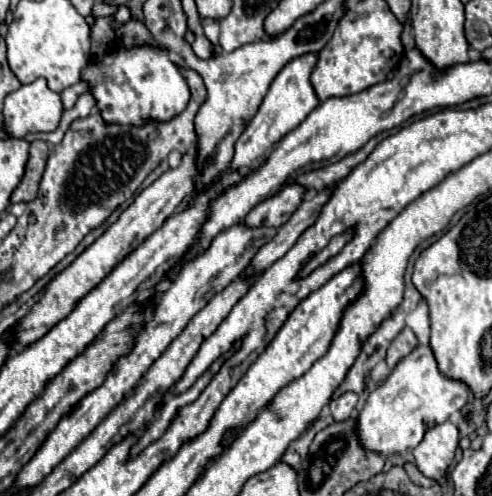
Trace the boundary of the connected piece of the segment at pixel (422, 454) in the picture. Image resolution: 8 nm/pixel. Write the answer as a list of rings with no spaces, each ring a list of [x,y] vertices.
[[[443,422],[425,432],[423,442],[413,450],[415,464],[423,476],[441,480],[459,446],[459,430],[453,422]]]

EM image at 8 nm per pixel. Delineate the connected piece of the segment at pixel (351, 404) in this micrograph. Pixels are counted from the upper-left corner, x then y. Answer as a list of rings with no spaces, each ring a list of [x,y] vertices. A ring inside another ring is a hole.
[[[345,392],[343,396],[335,398],[329,402],[329,408],[331,408],[331,414],[335,418],[335,422],[343,422],[351,416],[351,412],[357,408],[359,404],[359,396],[355,392]]]

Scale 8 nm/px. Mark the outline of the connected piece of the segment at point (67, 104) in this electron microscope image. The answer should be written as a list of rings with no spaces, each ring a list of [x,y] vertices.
[[[77,82],[75,86],[71,86],[71,88],[63,90],[63,92],[61,92],[63,108],[65,108],[65,110],[73,108],[73,104],[75,104],[75,102],[77,102],[77,98],[79,98],[79,96],[85,92],[85,88],[87,88],[87,84],[83,84],[83,82]]]

